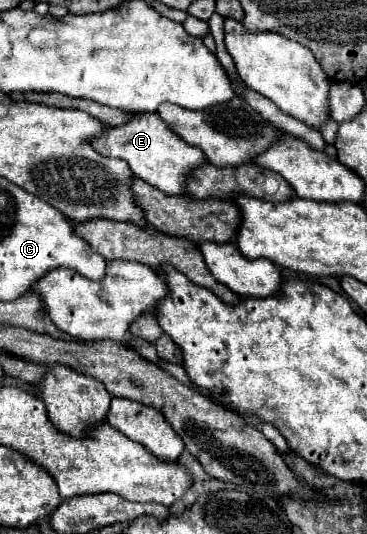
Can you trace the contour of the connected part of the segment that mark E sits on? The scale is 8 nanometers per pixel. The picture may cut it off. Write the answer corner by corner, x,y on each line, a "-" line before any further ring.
137,113
133,121
121,127
109,127
101,137
93,139
91,143
101,155
119,157
127,161
131,171
137,177
161,189
163,193
169,193
175,197
187,195
189,175
193,173
195,167
205,163
205,153
201,153
201,149
181,141
175,133
171,133
171,129
161,121
161,117
153,113

